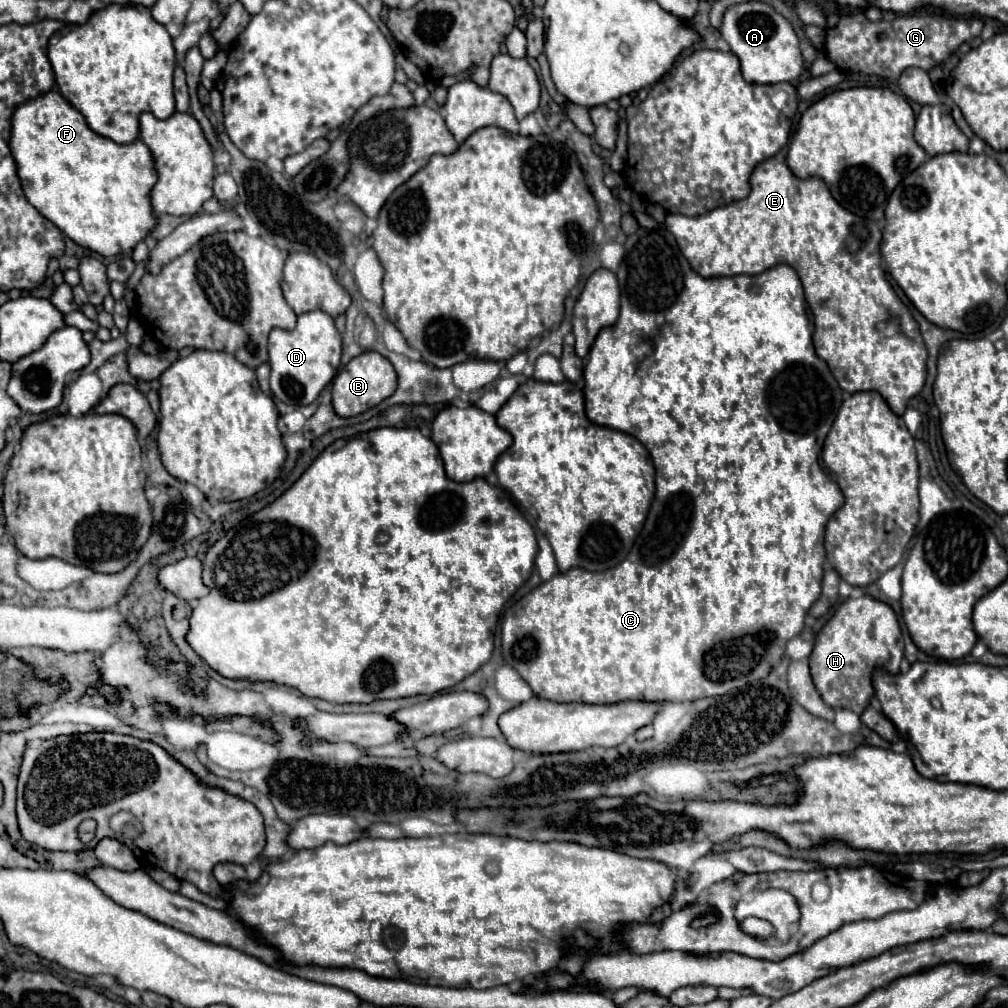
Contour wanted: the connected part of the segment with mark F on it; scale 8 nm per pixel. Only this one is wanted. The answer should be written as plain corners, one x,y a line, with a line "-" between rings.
58,90
40,94
14,108
10,152
16,160
16,170
28,202
82,248
102,256
126,256
154,228
156,218
150,206
150,190
156,182
156,172
148,146
142,140
116,144
114,140
92,132
84,122
84,116
76,112

